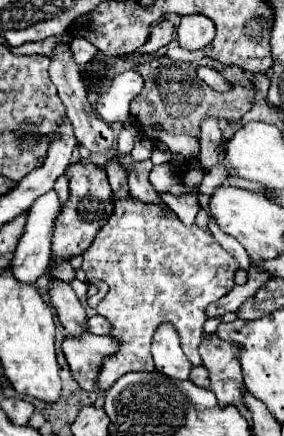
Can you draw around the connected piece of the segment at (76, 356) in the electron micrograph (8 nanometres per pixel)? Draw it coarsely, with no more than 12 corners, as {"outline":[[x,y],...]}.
{"outline":[[83,334],[63,340],[63,354],[83,390],[95,390],[117,338]]}

